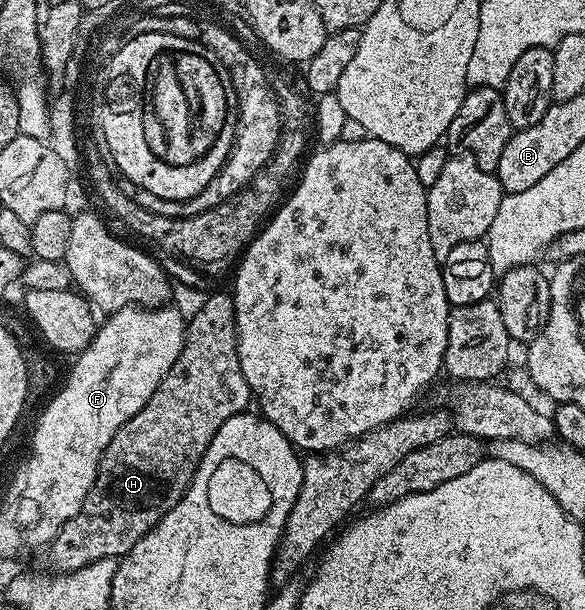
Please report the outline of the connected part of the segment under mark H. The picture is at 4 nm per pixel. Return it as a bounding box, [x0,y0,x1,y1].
[49,292,253,573]

